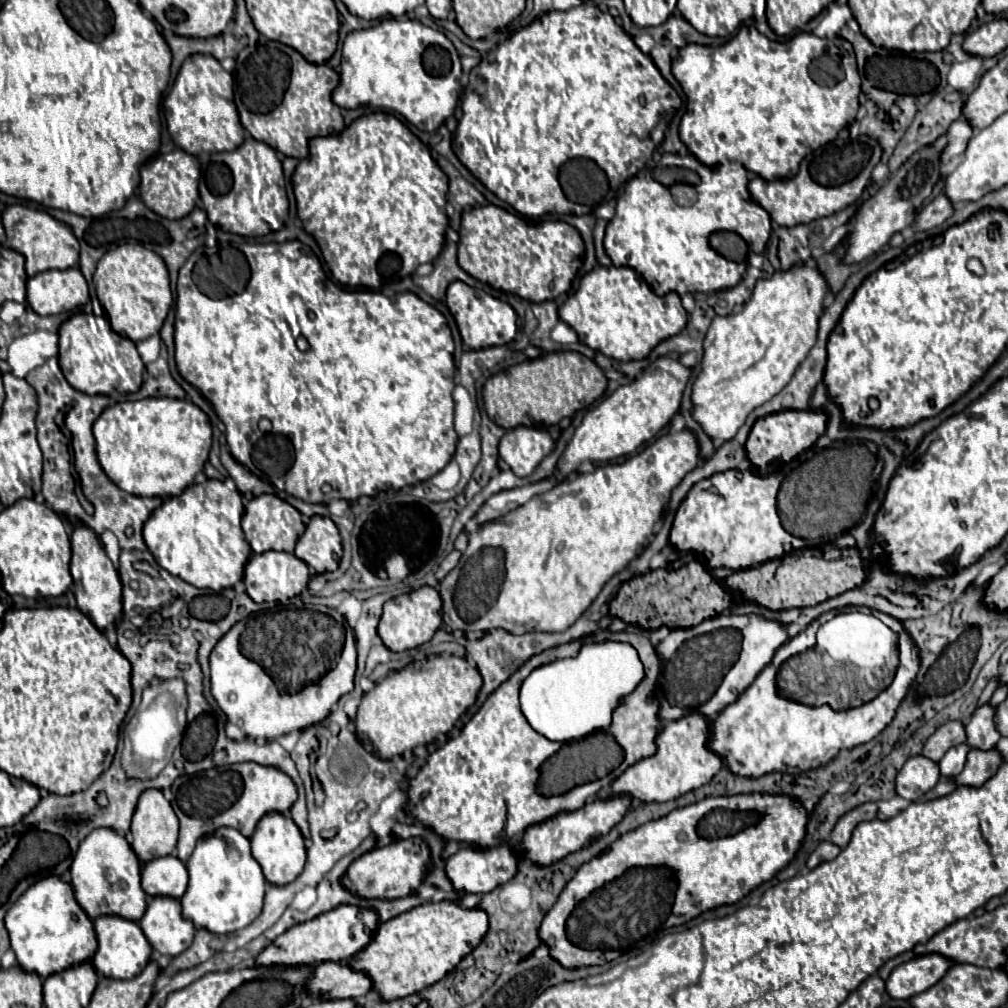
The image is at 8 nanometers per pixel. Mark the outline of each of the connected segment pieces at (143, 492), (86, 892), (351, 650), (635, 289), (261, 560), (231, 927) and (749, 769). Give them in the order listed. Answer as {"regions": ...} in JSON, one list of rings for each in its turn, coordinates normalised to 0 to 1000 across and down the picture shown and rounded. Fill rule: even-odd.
{"regions":[[[[140,396],[106,404],[92,420],[96,455],[106,473],[138,493],[174,493],[191,479],[209,445],[207,414],[188,396]]],[[[112,822],[90,824],[80,836],[70,856],[70,878],[82,904],[94,912],[98,908],[118,908],[138,914],[146,902],[146,886],[140,880],[140,856],[126,832]]],[[[235,618],[229,622],[229,626],[213,640],[213,644],[207,650],[209,656],[209,688],[215,693],[217,701],[225,709],[225,713],[243,729],[249,729],[253,733],[271,733],[281,727],[289,727],[293,723],[303,723],[311,717],[316,717],[322,713],[328,705],[328,701],[346,686],[350,686],[350,672],[354,664],[354,644],[348,624],[344,626],[344,634],[338,646],[336,658],[324,666],[314,678],[303,680],[295,688],[279,688],[269,674],[269,670],[253,658],[251,654],[243,652],[239,648],[237,632],[241,628],[241,618]]],[[[596,263],[576,277],[574,287],[566,295],[563,295],[563,299],[555,305],[555,314],[557,318],[570,326],[578,342],[612,358],[640,356],[654,338],[672,332],[682,322],[682,309],[678,307],[676,295],[672,291],[662,291],[654,295],[644,287],[634,269],[626,265],[596,265]]],[[[263,547],[259,551],[251,551],[247,555],[247,559],[243,561],[243,582],[245,582],[245,590],[255,596],[277,596],[277,598],[285,598],[289,592],[297,590],[307,576],[307,563],[297,557],[291,549],[283,549],[283,547]]],[[[221,820],[195,834],[193,844],[186,854],[188,878],[180,890],[182,910],[215,928],[231,926],[245,920],[261,902],[263,868],[251,852],[247,832],[235,822]]],[[[872,608],[872,614],[892,630],[892,662],[886,678],[866,695],[848,703],[826,705],[820,699],[803,701],[773,691],[767,680],[767,672],[779,654],[809,640],[811,616],[807,616],[801,620],[799,626],[783,634],[781,640],[773,642],[773,648],[769,648],[765,658],[753,668],[753,672],[737,688],[737,691],[733,691],[733,695],[721,699],[721,703],[711,709],[711,713],[705,717],[703,743],[717,753],[719,761],[725,763],[725,767],[733,767],[733,771],[757,771],[761,767],[797,767],[816,761],[826,755],[836,741],[846,743],[872,729],[888,711],[894,693],[898,691],[904,676],[912,666],[910,642],[902,628],[896,624],[894,616],[886,614],[880,608]]]]}

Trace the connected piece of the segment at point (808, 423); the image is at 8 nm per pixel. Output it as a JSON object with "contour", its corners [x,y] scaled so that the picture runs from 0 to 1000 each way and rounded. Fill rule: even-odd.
{"contour":[[[803,406],[803,408],[775,408],[775,410],[755,414],[747,422],[741,441],[739,441],[739,449],[741,449],[741,455],[745,457],[745,463],[755,473],[769,469],[775,461],[783,459],[787,453],[791,453],[793,449],[803,445],[818,430],[818,420],[820,420],[818,410],[807,408],[807,406]]]}

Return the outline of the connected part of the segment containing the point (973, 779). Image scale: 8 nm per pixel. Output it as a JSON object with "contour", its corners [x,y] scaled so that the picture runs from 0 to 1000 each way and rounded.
{"contour":[[[961,743],[959,747],[959,757],[957,757],[957,763],[951,771],[945,771],[945,775],[949,779],[965,779],[965,781],[971,781],[975,779],[981,771],[985,771],[989,767],[989,763],[993,761],[995,757],[995,751],[991,747],[991,743]]]}

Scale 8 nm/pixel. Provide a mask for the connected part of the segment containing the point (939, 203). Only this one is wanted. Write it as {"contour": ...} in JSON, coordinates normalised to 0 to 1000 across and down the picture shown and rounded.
{"contour":[[[934,191],[922,203],[918,203],[914,207],[914,211],[910,211],[906,227],[908,229],[922,229],[922,227],[934,223],[936,219],[939,219],[939,215],[943,215],[945,209],[947,207],[945,207],[943,199],[939,199],[939,195],[936,195],[936,191]]]}

